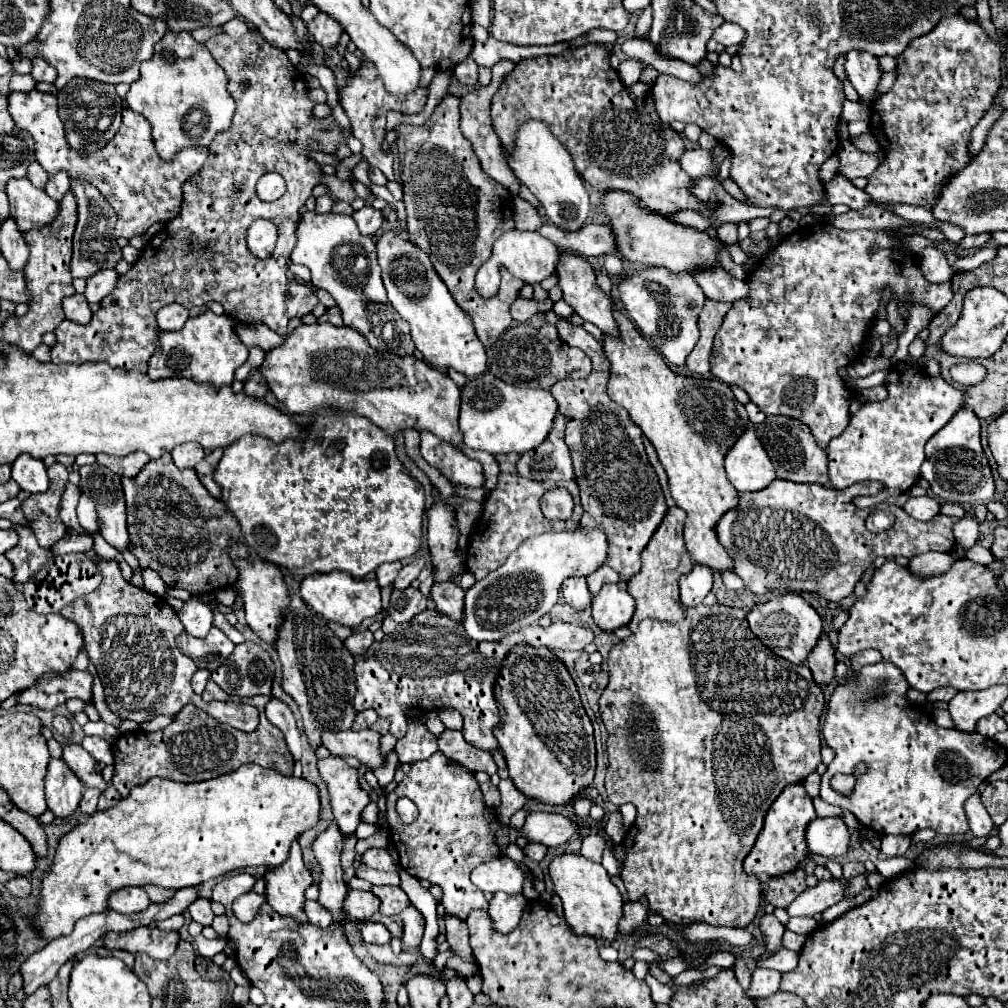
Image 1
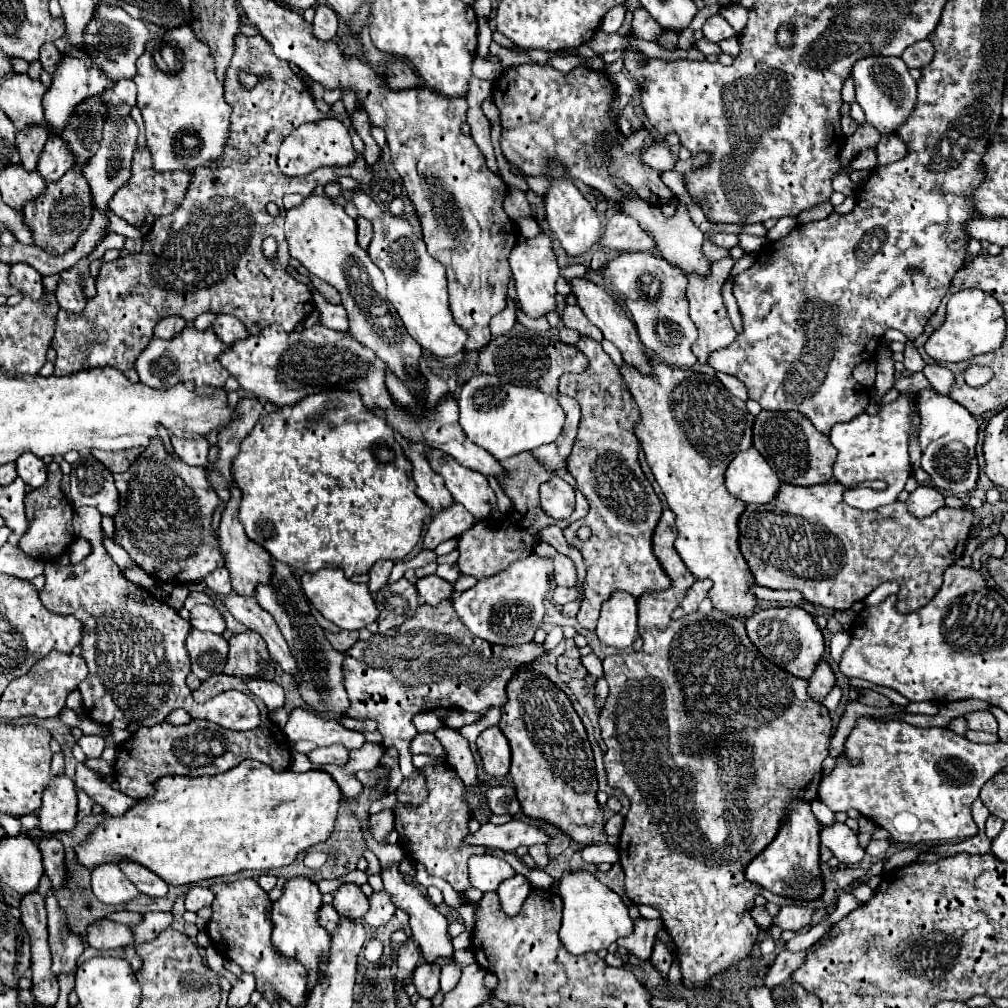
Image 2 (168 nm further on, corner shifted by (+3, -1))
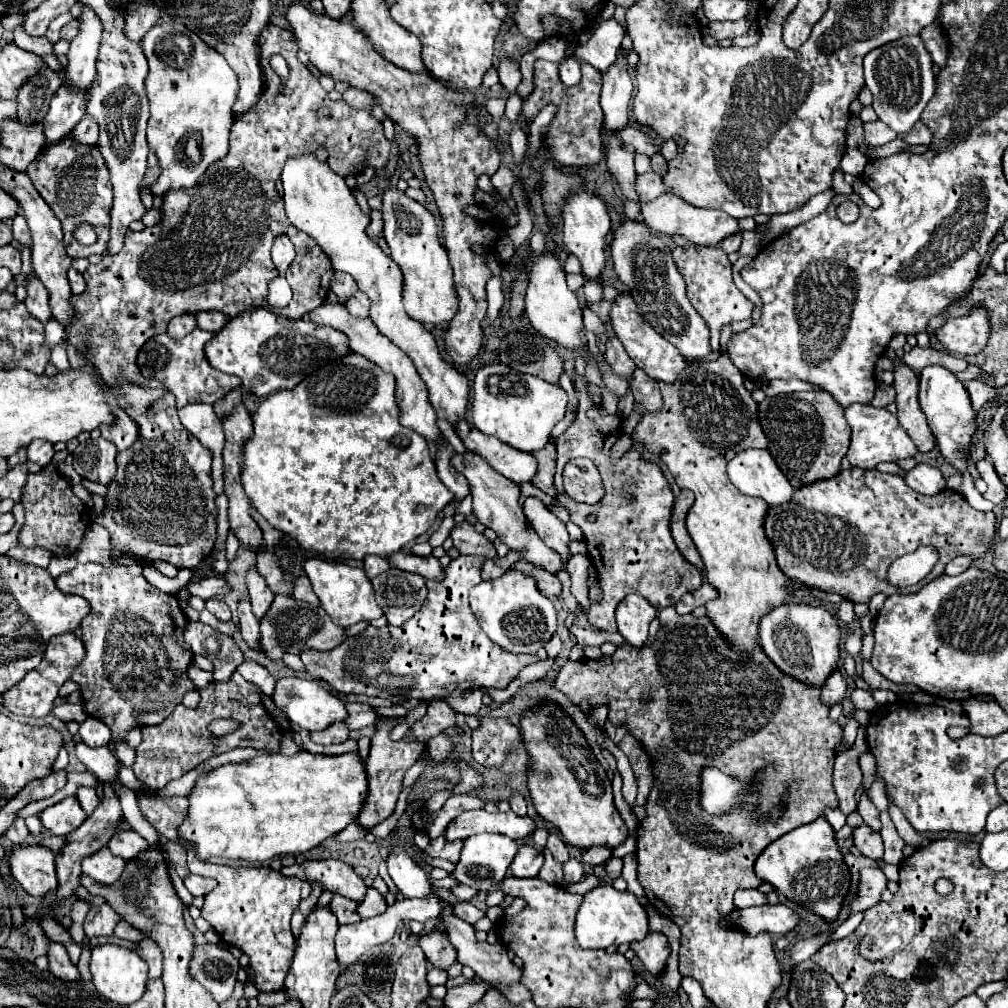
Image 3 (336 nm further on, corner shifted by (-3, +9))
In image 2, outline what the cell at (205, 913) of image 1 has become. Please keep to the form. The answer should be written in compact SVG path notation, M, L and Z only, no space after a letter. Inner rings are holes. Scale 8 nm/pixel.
M195 885L195 887L191 887L191 889L187 891L187 895L185 895L185 909L187 909L187 911L199 911L201 907L211 905L211 901L213 901L211 889L209 889L209 887L199 887L199 885Z

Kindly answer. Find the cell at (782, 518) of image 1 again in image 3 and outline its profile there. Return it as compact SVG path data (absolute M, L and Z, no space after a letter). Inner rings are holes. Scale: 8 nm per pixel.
M857 467L839 471L839 475L831 479L799 487L791 497L791 503L769 507L765 515L765 535L773 545L779 569L789 579L795 579L809 587L817 587L827 593L837 593L853 603L869 603L869 599L875 593L885 593L887 596L915 593L933 579L941 577L945 573L945 565L951 559L959 555L971 555L975 559L981 557L987 551L993 533L995 533L995 515L991 511L983 513L973 509L959 493L951 489L927 497L917 491L911 491L911 487L907 487L907 483L899 475L881 473L877 469L861 471ZM921 545L935 547L939 553L939 559L931 569L931 573L917 585L891 587L887 583L889 565L901 555L917 551Z

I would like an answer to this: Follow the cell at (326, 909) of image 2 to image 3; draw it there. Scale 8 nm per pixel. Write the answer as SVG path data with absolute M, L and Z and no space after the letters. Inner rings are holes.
M335 895L329 903L329 909L333 911L333 915L337 917L339 925L347 925L347 923L359 923L361 917L357 913L357 903L347 899L347 897L341 897L341 895Z

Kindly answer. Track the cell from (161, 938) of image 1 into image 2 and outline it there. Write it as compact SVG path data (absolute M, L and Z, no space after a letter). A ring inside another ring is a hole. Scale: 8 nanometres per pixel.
M99 919L87 929L87 943L95 949L115 949L133 943L133 933L127 925Z

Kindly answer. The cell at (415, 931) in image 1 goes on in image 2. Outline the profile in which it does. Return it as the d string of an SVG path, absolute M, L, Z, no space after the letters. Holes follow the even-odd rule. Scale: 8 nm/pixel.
M409 939L401 945L397 955L397 985L405 991L405 979L409 979L419 963L419 947Z

